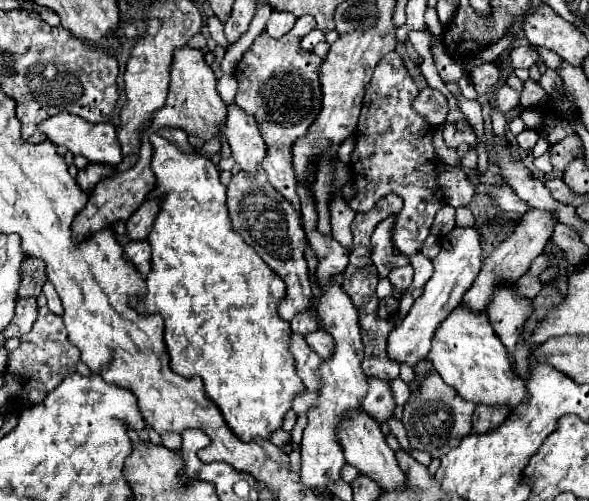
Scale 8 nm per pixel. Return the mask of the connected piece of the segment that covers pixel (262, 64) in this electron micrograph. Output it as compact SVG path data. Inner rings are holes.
M302 16L284 38L276 40L262 32L244 52L234 72L238 80L238 94L234 100L244 112L256 118L266 142L262 168L266 170L272 186L276 186L276 190L284 194L292 206L296 206L296 210L300 208L300 202L296 202L296 178L292 178L292 142L300 138L300 134L308 132L308 126L316 120L322 104L322 90L318 82L318 66L322 58L300 48L302 36L314 26L312 16Z

